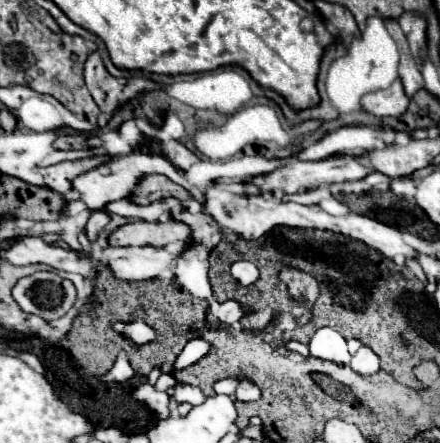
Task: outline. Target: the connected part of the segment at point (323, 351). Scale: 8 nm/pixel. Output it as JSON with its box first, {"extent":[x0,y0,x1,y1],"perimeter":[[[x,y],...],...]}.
{"extent":[309,327,351,363],"perimeter":[[[331,327],[317,331],[317,341],[309,343],[311,357],[333,361],[333,363],[349,363],[351,353],[347,349],[347,341],[341,333],[337,333]]]}

